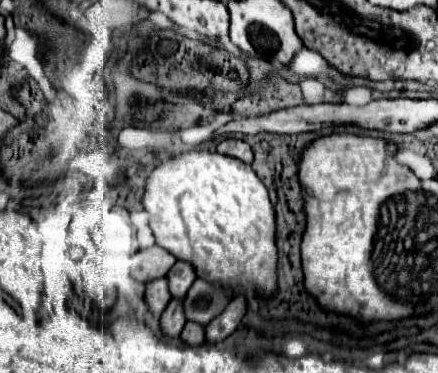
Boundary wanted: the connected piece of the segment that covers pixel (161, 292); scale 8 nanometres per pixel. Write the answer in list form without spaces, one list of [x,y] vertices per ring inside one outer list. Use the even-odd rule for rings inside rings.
[[[166,278],[162,280],[152,280],[146,284],[146,292],[144,292],[144,302],[148,306],[148,310],[154,316],[160,316],[164,312],[164,308],[170,302],[170,292],[168,292],[168,284]]]

